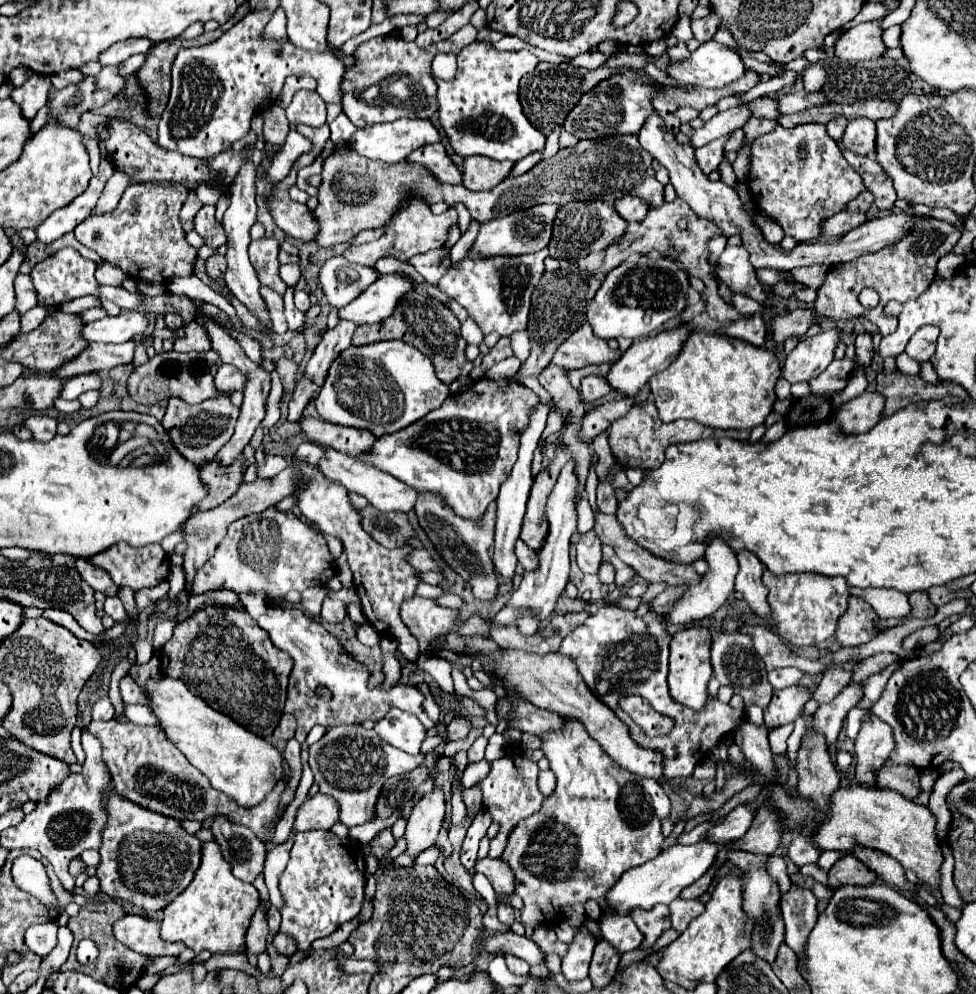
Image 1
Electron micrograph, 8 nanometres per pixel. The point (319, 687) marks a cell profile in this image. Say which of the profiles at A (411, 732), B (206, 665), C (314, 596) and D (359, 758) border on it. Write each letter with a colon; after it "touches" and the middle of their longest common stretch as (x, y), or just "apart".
A: touches (406, 712)
B: touches (277, 647)
C: touches (305, 612)
D: touches (343, 724)

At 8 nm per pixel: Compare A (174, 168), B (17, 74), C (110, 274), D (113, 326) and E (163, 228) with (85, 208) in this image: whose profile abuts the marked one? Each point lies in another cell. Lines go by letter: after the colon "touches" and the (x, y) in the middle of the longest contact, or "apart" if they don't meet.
A: touches (110, 160)
B: apart
C: apart
D: apart
E: touches (80, 222)

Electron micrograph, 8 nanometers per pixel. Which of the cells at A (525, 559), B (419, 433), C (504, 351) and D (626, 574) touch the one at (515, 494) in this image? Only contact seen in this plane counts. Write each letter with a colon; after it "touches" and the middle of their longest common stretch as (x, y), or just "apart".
A: touches (514, 549)
B: touches (517, 449)
C: apart
D: apart

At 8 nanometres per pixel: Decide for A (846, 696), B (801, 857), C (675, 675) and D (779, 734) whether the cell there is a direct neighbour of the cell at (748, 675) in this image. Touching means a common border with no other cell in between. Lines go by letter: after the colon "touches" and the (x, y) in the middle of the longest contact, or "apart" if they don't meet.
A: apart
B: apart
C: touches (709, 655)
D: apart

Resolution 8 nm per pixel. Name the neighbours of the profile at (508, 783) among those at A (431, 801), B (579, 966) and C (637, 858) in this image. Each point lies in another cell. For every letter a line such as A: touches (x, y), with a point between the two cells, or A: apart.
A: apart
B: apart
C: touches (517, 824)

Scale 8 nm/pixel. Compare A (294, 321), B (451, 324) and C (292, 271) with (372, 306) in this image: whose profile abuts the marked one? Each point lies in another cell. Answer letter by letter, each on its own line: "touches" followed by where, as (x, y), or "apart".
A: apart
B: touches (386, 317)
C: apart

